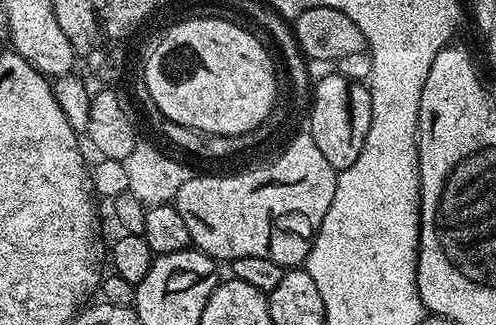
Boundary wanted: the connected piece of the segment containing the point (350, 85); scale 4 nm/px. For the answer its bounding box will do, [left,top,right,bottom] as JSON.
[308,74,372,170]

